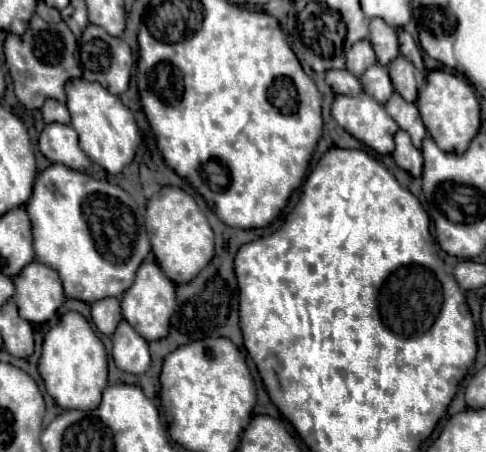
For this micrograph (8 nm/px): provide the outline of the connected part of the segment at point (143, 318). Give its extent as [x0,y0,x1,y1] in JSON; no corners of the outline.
[121,263,175,341]

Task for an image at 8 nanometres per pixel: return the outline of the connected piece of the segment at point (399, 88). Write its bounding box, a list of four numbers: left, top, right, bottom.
[389,57,417,101]

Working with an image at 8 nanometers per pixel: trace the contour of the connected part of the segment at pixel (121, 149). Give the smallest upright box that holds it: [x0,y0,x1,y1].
[65,79,141,173]

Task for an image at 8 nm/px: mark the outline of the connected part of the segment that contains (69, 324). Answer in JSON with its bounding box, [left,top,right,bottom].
[39,311,107,411]

